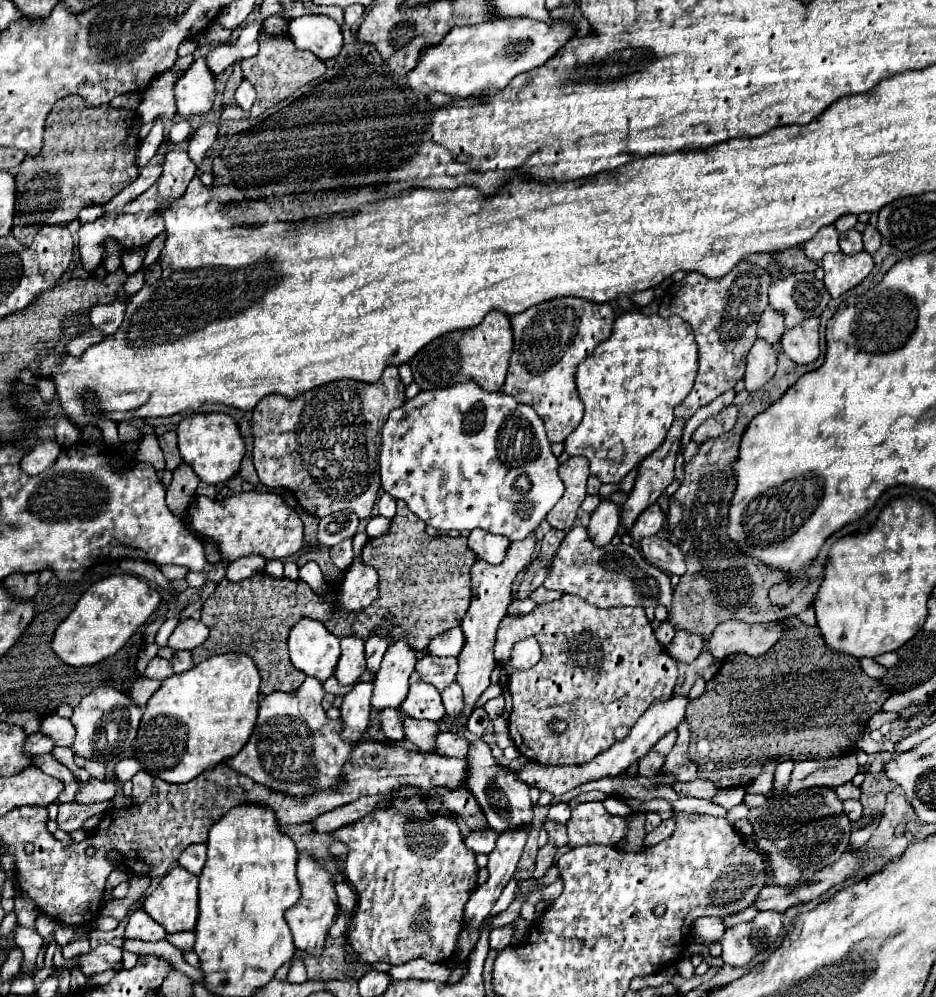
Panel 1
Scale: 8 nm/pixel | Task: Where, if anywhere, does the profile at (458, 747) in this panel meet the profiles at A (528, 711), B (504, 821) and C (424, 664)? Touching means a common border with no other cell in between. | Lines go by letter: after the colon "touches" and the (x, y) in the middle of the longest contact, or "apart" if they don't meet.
A: apart
B: touches (467, 749)
C: apart

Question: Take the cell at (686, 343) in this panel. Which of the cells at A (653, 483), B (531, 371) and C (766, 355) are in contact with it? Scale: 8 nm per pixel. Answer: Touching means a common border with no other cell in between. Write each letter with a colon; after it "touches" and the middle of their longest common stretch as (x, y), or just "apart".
A: touches (658, 446)
B: touches (575, 379)
C: apart

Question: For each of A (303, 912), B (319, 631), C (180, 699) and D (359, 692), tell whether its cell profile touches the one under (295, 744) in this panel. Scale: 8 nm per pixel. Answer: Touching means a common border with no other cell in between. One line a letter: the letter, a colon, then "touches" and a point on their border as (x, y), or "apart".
A: apart
B: touches (315, 678)
C: touches (251, 733)
D: touches (341, 735)

